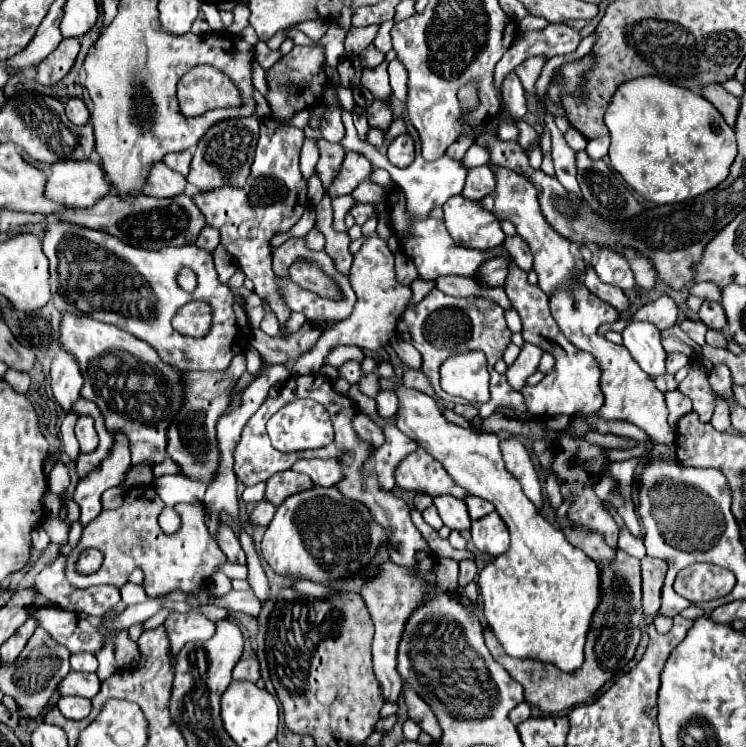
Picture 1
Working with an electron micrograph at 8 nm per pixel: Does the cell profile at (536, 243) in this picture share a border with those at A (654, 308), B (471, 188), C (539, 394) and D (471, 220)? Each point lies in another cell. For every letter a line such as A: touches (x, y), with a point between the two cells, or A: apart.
A: apart
B: touches (495, 184)
C: touches (542, 289)
D: touches (489, 210)

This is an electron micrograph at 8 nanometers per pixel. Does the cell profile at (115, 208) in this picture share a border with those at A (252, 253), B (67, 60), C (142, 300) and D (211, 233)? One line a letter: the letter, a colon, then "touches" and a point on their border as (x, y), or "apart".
A: touches (199, 209)
B: apart
C: touches (119, 238)
D: touches (199, 232)

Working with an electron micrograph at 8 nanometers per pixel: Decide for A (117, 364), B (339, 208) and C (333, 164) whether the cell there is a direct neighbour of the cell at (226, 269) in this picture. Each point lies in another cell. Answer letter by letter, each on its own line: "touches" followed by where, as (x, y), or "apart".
A: apart
B: apart
C: apart

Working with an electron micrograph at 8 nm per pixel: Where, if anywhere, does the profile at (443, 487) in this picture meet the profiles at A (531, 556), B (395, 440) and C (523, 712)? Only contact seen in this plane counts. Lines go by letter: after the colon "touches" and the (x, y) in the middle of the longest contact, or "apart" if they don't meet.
A: touches (443, 467)
B: touches (399, 462)
C: apart

